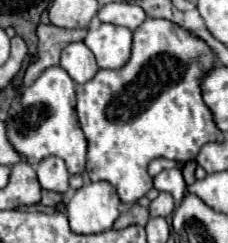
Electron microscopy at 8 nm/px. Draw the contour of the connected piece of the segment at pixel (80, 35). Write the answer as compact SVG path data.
M40 23L36 27L36 35L38 35L36 61L28 65L24 79L22 79L22 87L32 85L32 81L36 81L36 77L40 77L44 69L58 65L62 47L74 41L82 41L86 37L86 29L60 29L54 25Z

